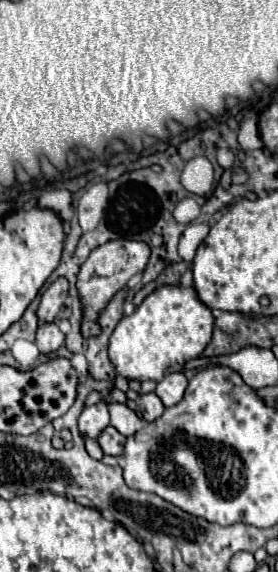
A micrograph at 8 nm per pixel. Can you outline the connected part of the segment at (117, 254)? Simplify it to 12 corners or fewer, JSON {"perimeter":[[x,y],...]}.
{"perimeter":[[107,241],[77,275],[81,335],[149,261],[141,241]]}

